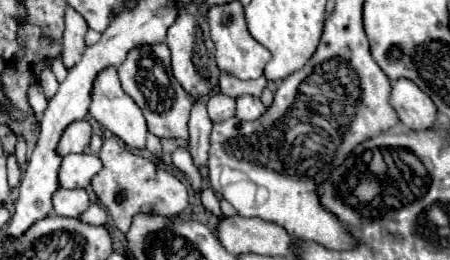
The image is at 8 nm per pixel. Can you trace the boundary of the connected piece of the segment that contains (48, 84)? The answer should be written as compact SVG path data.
M47 68L45 72L41 72L41 80L39 80L39 84L43 86L43 92L45 92L45 98L47 100L51 100L55 94L57 94L57 88L59 88L59 82L55 80L55 76L53 76L53 72Z

